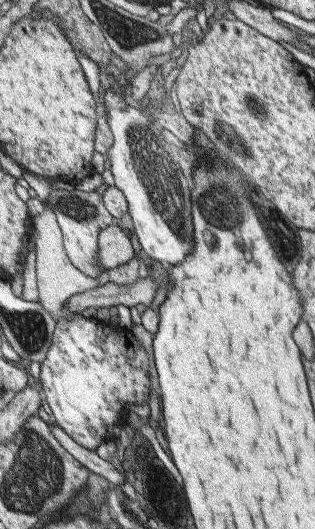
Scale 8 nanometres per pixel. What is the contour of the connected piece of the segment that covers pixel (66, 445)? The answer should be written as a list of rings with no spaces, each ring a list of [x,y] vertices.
[[[56,424],[49,425],[54,439],[67,451],[67,453],[89,470],[91,473],[103,477],[109,485],[120,486],[125,481],[124,474],[118,472],[110,463],[100,459],[95,451],[78,445],[61,427]]]

